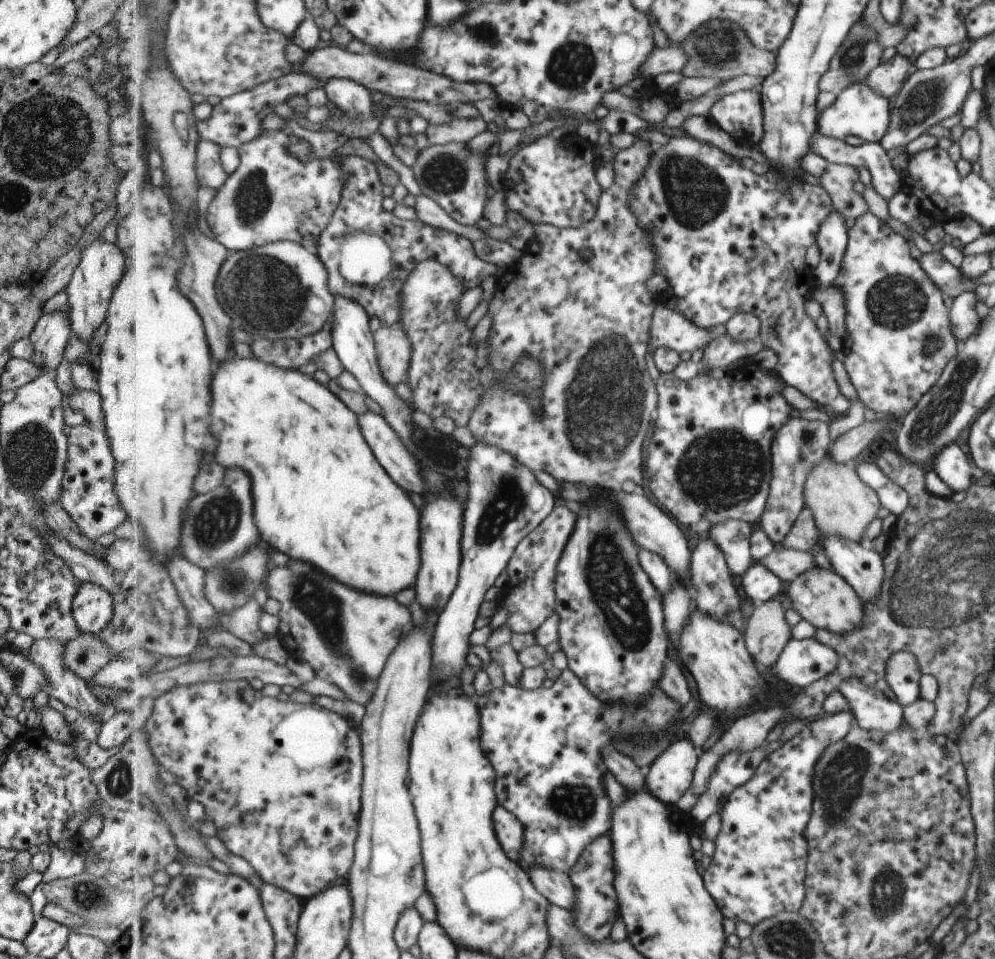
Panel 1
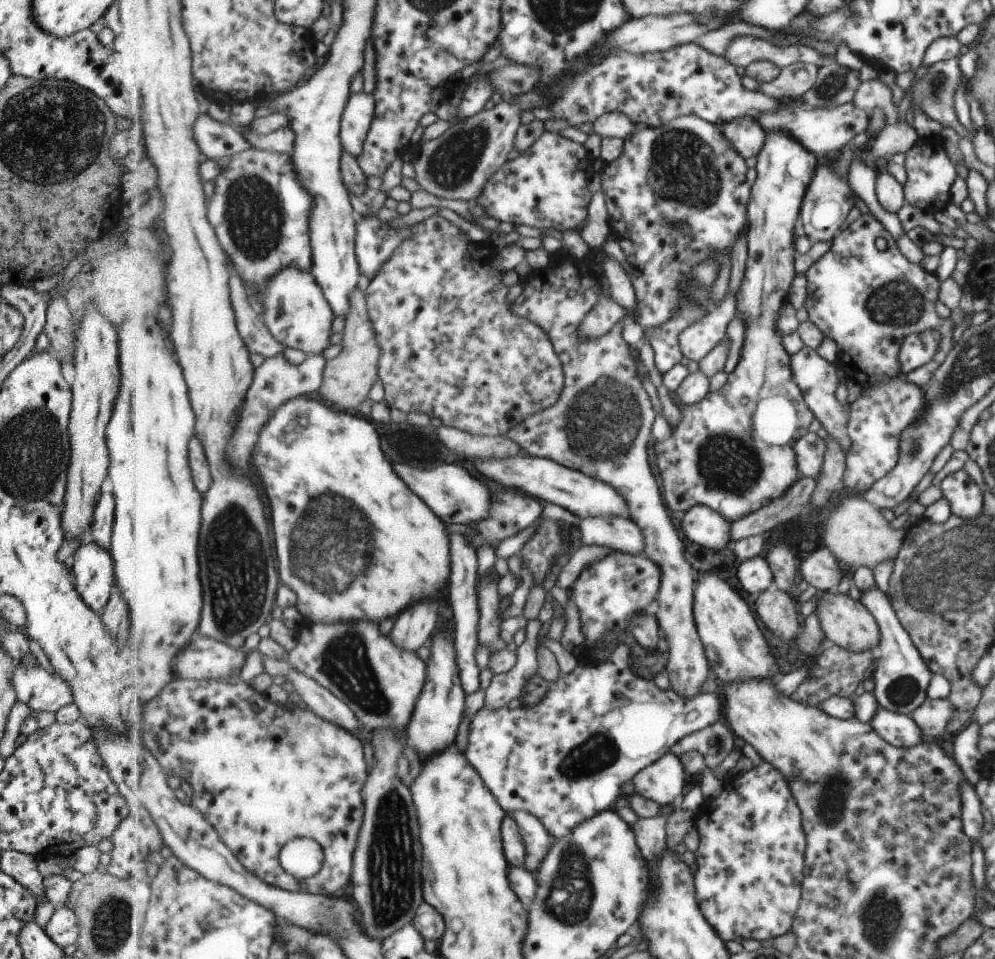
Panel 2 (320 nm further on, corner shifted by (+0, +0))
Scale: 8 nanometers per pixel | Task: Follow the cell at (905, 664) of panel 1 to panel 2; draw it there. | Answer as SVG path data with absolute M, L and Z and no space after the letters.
M877 587L861 591L859 602L864 605L879 624L879 646L876 649L875 660L876 667L872 672L873 678L873 696L877 704L882 709L891 712L909 715L917 710L925 702L925 688L930 684L929 678L932 678L925 666L923 659L913 647L909 635L899 625L895 617L893 606L890 604L890 598L881 592Z

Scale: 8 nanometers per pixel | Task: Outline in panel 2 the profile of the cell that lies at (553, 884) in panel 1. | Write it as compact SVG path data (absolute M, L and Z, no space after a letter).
M515 811L507 813L517 822L522 837L526 841L526 866L535 873L539 868L544 856L548 853L554 837L545 828L542 820L531 814L531 811Z

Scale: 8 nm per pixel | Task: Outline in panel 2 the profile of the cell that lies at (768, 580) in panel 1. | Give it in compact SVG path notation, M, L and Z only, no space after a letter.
M755 557L740 563L737 570L737 577L745 593L751 592L751 594L759 595L769 587L775 587L774 572L765 558Z

